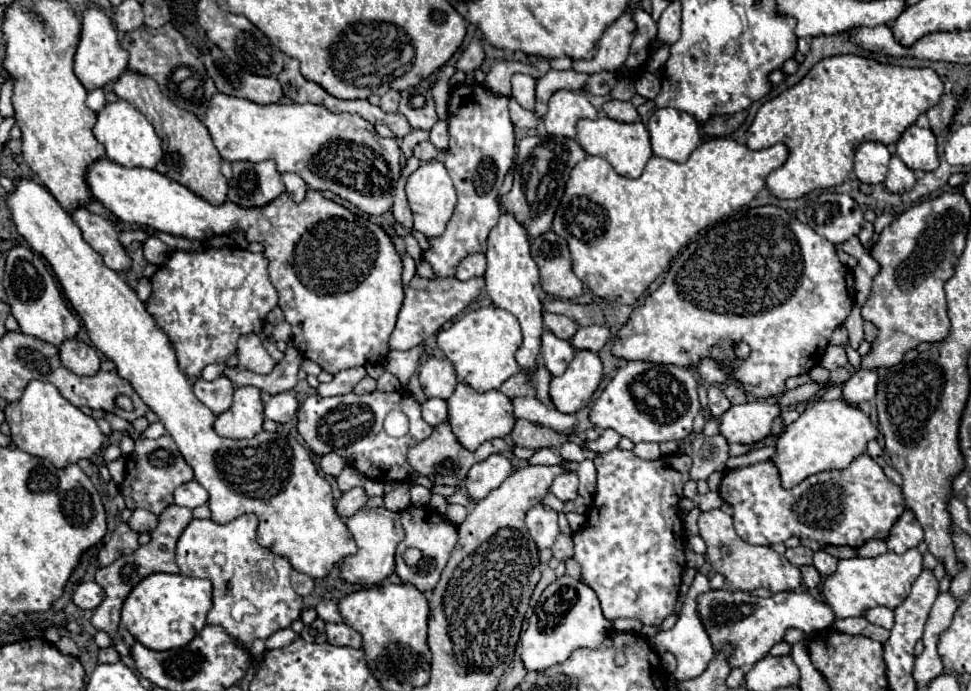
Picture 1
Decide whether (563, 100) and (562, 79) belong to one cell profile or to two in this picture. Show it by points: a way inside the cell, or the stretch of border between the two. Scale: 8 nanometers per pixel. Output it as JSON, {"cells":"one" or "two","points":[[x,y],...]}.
{"cells":"two","points":[[542,120],[547,113],[548,101],[556,91],[560,89],[582,91]]}

